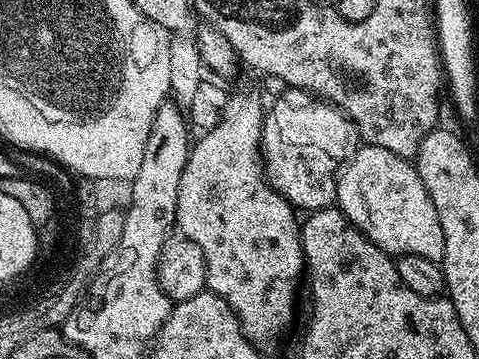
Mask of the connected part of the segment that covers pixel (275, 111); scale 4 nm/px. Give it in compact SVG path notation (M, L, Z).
M288 87L283 91L267 108L261 129L265 176L295 208L329 208L335 202L339 171L359 148L357 127L338 108L307 90Z

